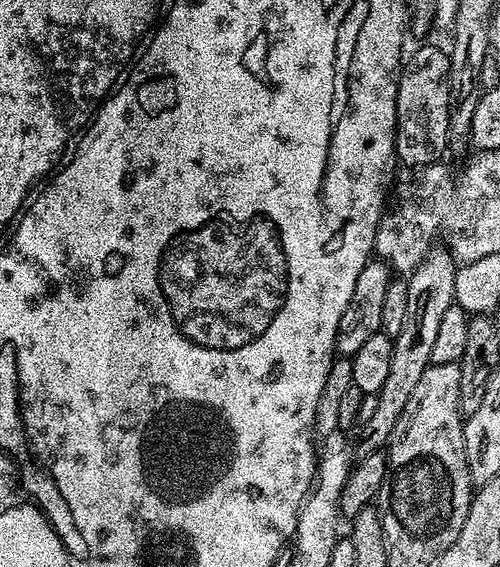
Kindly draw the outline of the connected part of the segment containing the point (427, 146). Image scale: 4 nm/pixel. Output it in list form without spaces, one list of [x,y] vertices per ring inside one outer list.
[[[424,44],[416,53],[407,57],[400,73],[398,98],[396,99],[396,159],[405,169],[419,170],[435,164],[441,159],[443,152],[449,151],[448,127],[450,126],[450,102],[452,87],[450,86],[450,70],[452,57],[436,44]]]

